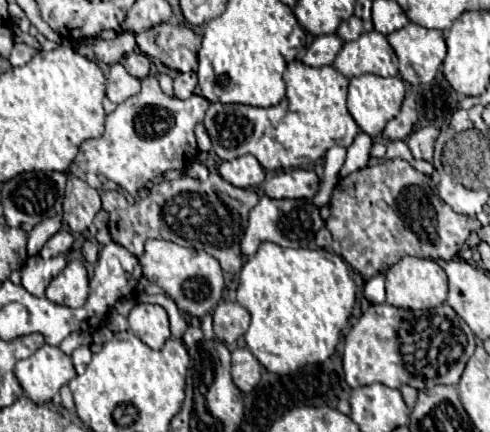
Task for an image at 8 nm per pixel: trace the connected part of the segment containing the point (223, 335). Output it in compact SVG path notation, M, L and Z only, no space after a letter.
M218 302L214 310L214 334L220 342L232 344L236 342L250 326L250 314L238 302Z

